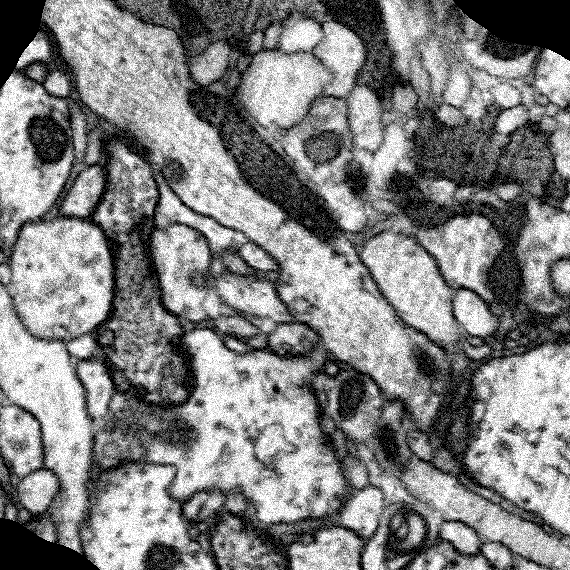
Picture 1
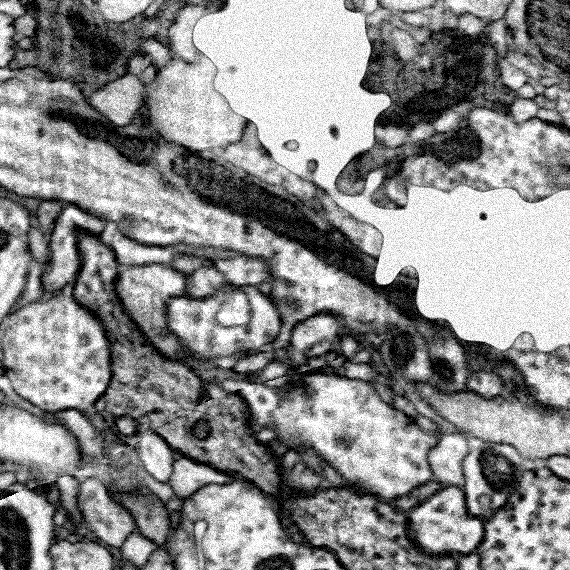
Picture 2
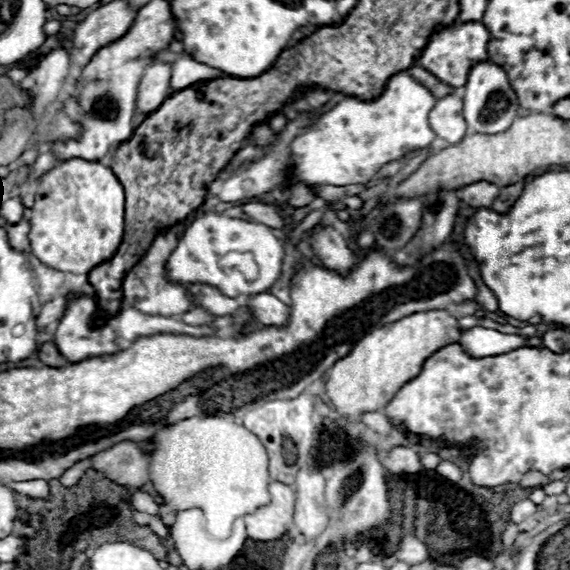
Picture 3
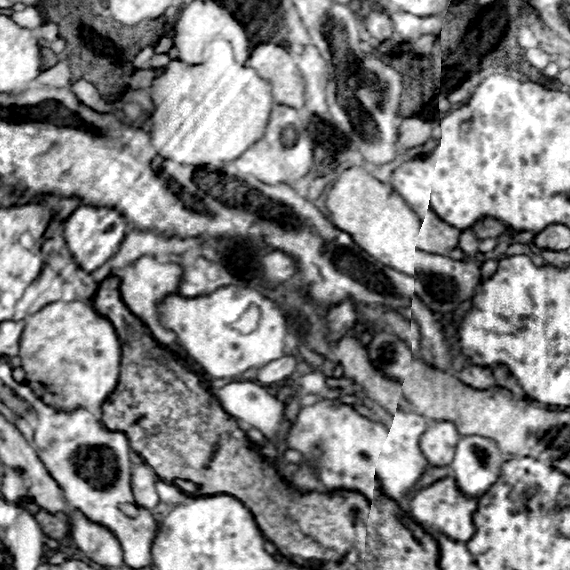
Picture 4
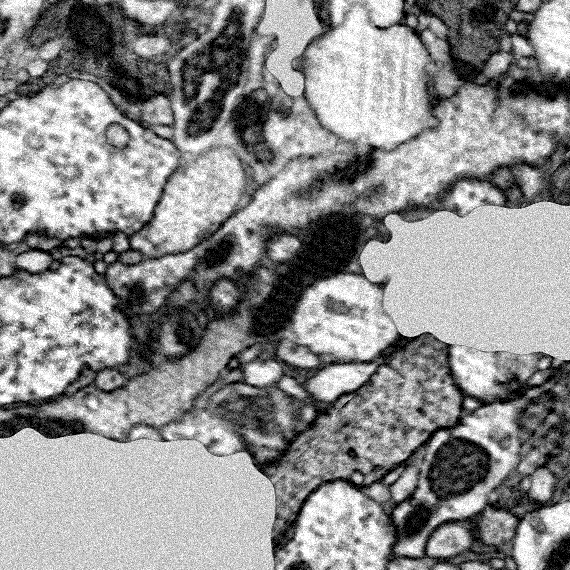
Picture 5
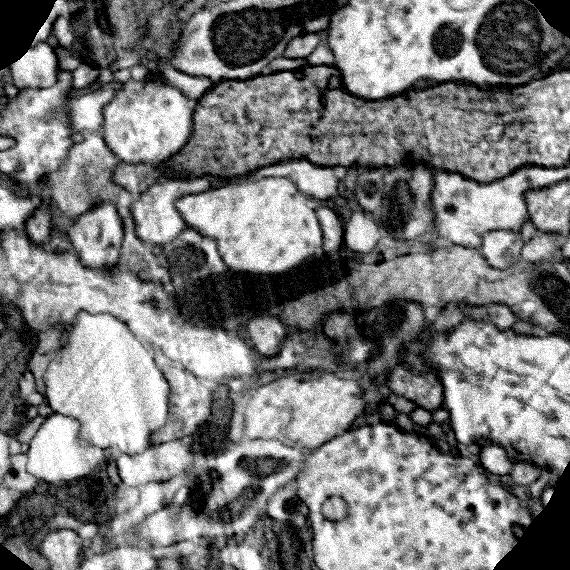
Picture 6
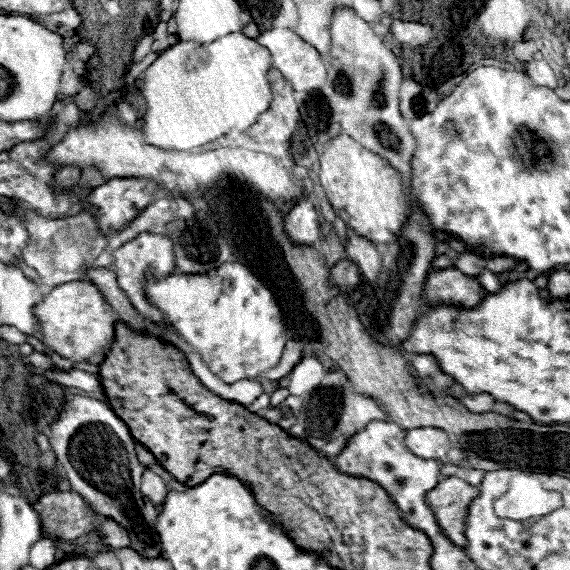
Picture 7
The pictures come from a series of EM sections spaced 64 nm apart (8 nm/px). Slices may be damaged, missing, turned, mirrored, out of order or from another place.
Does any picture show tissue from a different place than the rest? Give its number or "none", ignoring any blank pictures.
none

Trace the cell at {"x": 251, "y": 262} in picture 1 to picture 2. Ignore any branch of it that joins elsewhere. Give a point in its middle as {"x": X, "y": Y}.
{"x": 243, "y": 271}

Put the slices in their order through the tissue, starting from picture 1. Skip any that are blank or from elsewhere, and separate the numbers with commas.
1, 2, 3, 4, 5, 6, 7

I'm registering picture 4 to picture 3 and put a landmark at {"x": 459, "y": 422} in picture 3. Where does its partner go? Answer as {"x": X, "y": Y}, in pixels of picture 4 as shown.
{"x": 466, "y": 145}

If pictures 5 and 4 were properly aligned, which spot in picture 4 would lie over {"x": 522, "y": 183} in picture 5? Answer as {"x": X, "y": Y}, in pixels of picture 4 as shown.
{"x": 53, "y": 206}

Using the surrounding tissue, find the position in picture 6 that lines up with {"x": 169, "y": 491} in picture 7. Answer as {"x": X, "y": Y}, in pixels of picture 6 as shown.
{"x": 323, "y": 49}

